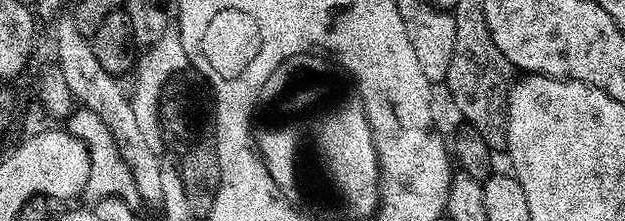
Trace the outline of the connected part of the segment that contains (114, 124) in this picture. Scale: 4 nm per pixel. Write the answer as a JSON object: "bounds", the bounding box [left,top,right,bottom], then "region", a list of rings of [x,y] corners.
{"bounds":[56,18,163,205],"region":[[[72,18],[65,20],[58,19],[57,24],[57,64],[56,71],[61,73],[63,82],[67,82],[69,92],[72,94],[74,101],[82,108],[89,108],[95,114],[99,114],[99,118],[109,128],[113,140],[117,144],[121,157],[125,160],[125,164],[129,168],[129,172],[133,175],[133,181],[137,187],[136,195],[140,197],[146,205],[152,202],[158,194],[163,194],[159,174],[161,173],[162,157],[157,157],[158,153],[149,145],[147,138],[139,130],[139,118],[135,118],[135,110],[131,103],[130,97],[120,88],[118,77],[107,74],[107,70],[103,70],[103,66],[99,66],[99,58],[95,58],[95,50],[92,43],[84,36],[79,34],[79,30],[75,30],[75,22]]]}

